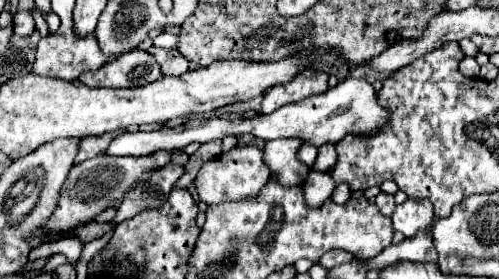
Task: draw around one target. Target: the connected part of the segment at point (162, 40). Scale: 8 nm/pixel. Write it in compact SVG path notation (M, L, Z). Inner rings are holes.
M162 32L154 38L154 46L162 46L162 48L176 48L178 46L178 36Z

